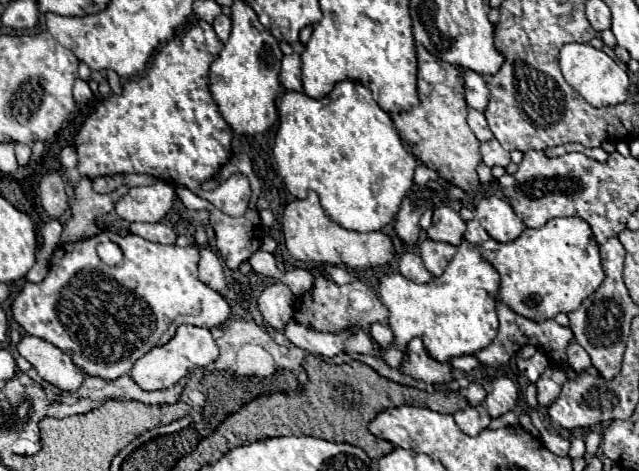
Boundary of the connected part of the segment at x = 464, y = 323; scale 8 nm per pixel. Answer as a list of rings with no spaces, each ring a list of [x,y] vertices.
[[[462,240],[456,256],[446,266],[444,274],[426,284],[416,284],[402,274],[380,278],[380,300],[390,310],[390,328],[394,342],[402,350],[410,338],[422,338],[424,346],[440,362],[454,356],[474,354],[486,348],[498,330],[496,292],[500,288],[498,272],[478,254],[478,246]]]

